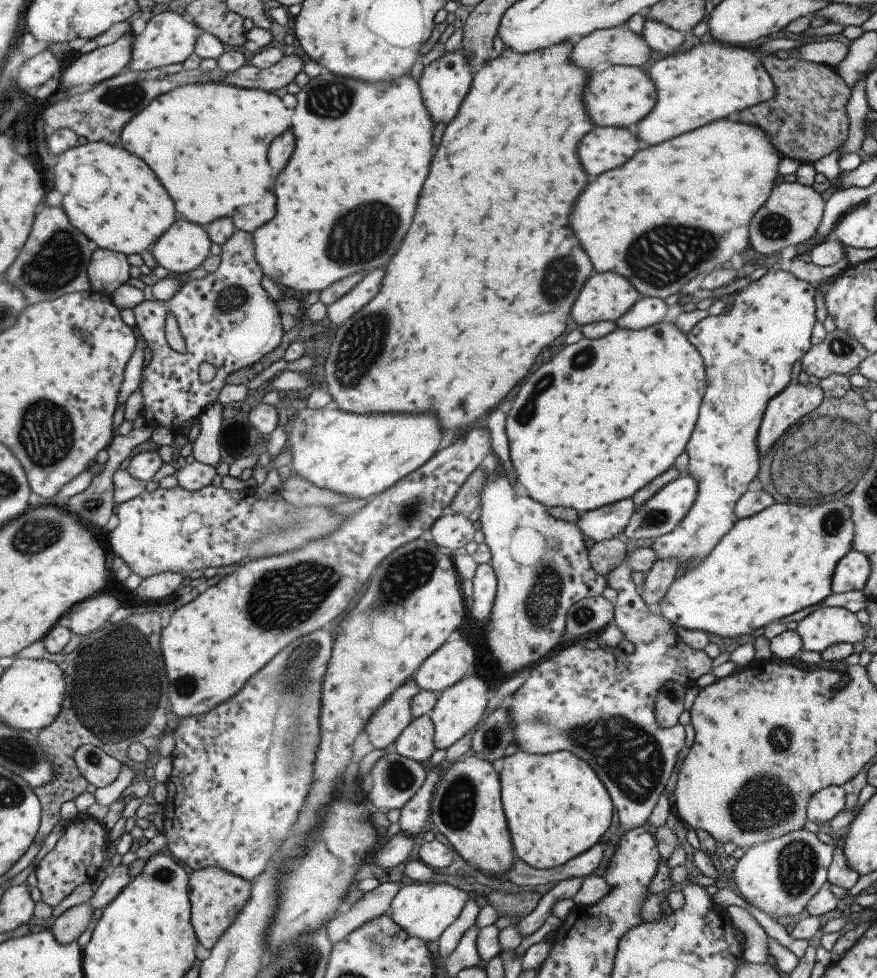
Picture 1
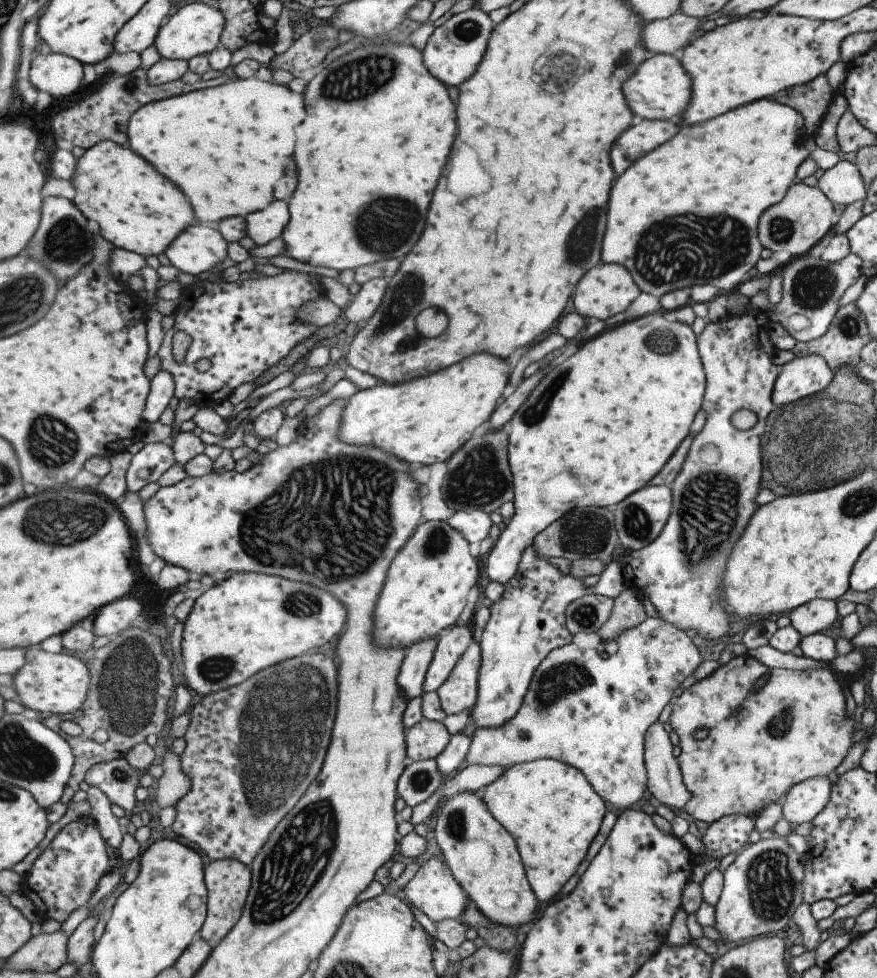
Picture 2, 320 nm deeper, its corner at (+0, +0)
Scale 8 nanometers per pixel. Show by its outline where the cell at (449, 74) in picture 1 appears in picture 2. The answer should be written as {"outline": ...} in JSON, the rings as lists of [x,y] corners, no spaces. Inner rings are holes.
{"outline":[[[479,8],[469,9],[452,15],[443,24],[434,28],[421,51],[425,68],[446,87],[459,86],[467,80],[483,56],[489,33],[493,28],[488,13]]]}

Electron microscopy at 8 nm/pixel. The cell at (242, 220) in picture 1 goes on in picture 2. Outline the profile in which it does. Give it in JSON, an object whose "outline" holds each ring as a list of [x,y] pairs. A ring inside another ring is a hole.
{"outline":[[[273,200],[263,210],[247,215],[245,218],[249,238],[257,246],[261,246],[284,232],[290,218],[288,204],[285,201]]]}

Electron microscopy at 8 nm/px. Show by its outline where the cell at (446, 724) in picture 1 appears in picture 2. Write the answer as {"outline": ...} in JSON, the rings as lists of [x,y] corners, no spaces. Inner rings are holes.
{"outline":[[[477,638],[471,639],[468,647],[464,653],[457,659],[453,665],[452,671],[449,672],[448,677],[443,681],[443,684],[437,690],[440,707],[447,715],[462,711],[463,709],[471,710],[476,699],[477,688],[477,673],[480,665],[480,644]]]}

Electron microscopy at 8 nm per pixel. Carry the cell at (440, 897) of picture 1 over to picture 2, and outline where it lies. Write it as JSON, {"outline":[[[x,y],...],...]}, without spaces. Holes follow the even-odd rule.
{"outline":[[[430,857],[421,863],[411,880],[402,888],[411,906],[418,908],[429,920],[456,919],[469,903],[465,891],[457,884],[447,865],[437,857]]]}

